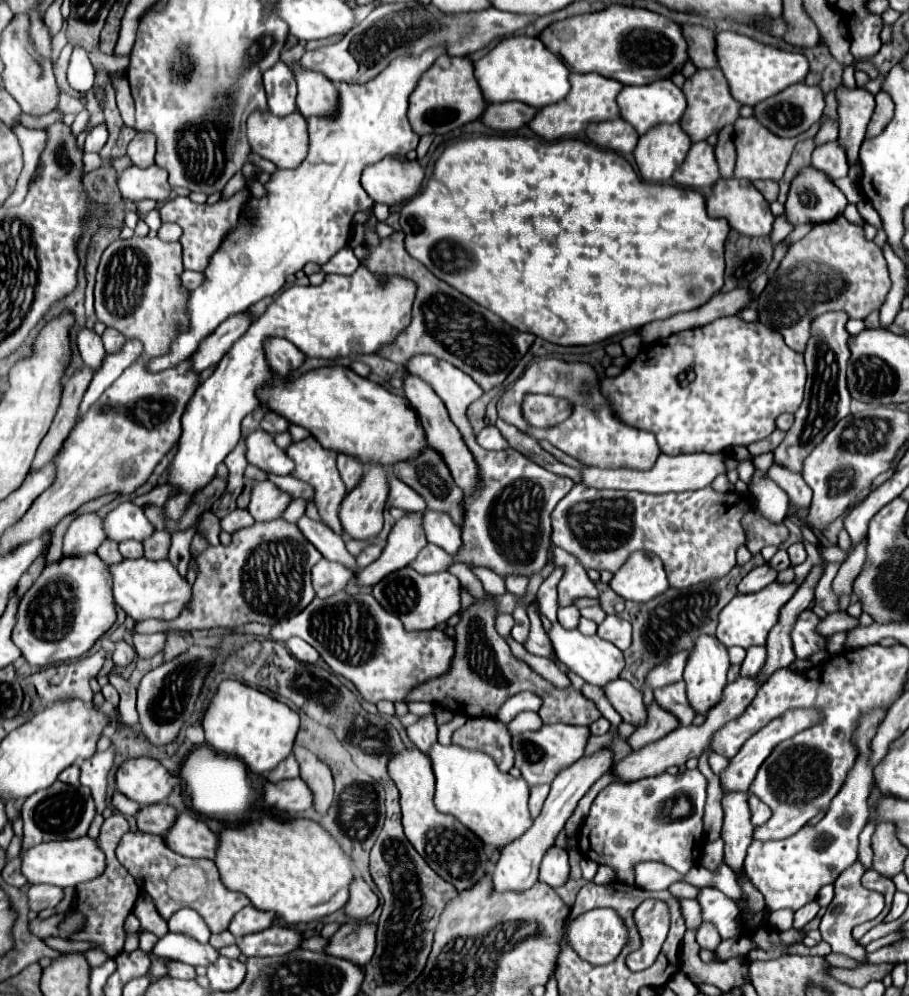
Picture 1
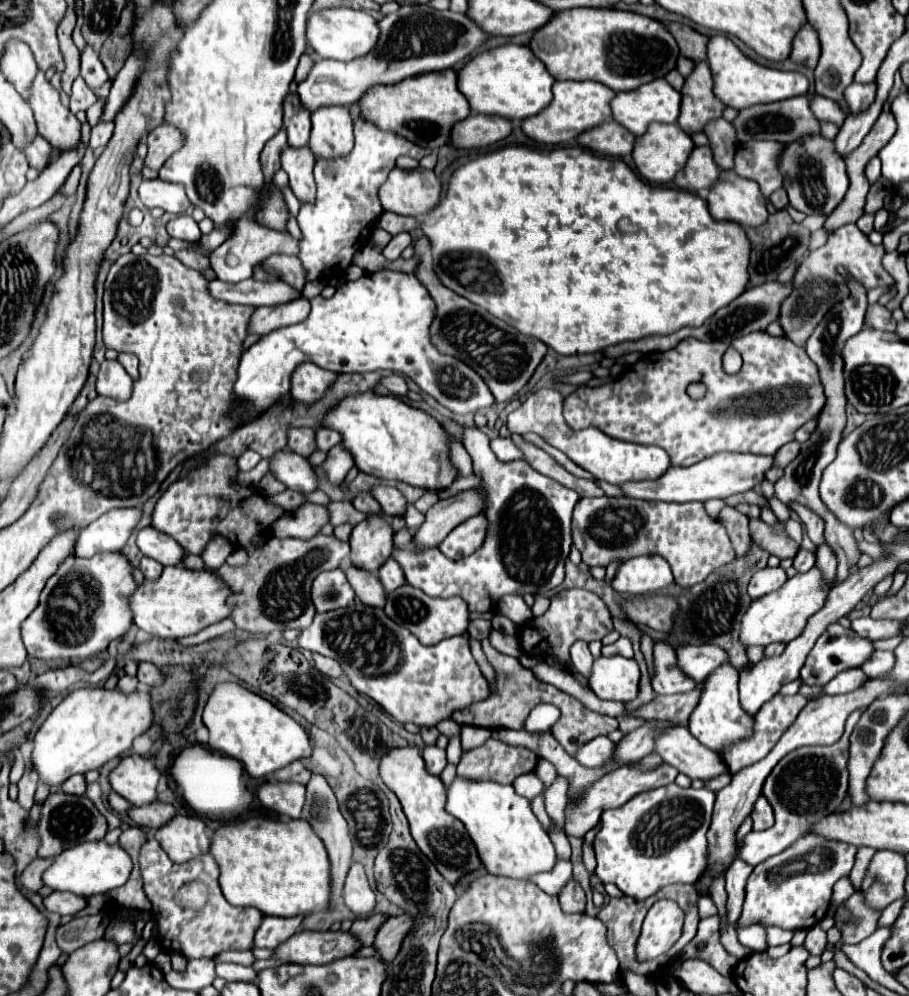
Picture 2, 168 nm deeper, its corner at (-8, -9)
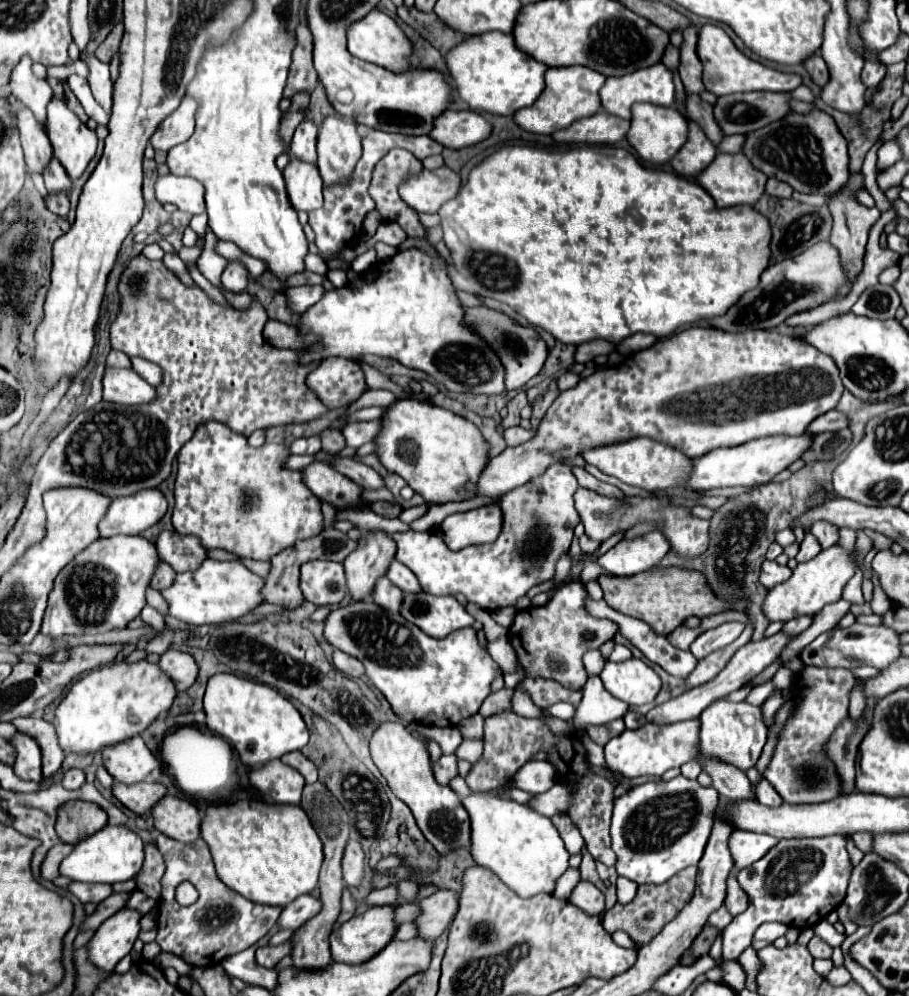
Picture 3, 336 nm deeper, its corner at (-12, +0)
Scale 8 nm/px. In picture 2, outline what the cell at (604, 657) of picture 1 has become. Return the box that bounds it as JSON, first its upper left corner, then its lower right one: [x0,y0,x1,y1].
[589,656,639,702]

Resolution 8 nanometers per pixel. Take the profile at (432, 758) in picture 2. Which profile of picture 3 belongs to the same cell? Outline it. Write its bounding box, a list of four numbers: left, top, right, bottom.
[433,755,459,785]

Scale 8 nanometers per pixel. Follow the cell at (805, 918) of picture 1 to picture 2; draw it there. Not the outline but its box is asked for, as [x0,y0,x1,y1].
[803,924,827,954]

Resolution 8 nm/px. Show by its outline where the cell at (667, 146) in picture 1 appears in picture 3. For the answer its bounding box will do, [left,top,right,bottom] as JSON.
[627,103,689,165]

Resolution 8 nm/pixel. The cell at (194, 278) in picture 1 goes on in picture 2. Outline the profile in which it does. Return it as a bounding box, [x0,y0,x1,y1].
[207,280,301,306]

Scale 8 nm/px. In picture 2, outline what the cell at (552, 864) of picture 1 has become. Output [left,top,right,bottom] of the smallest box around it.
[557,878,585,914]

